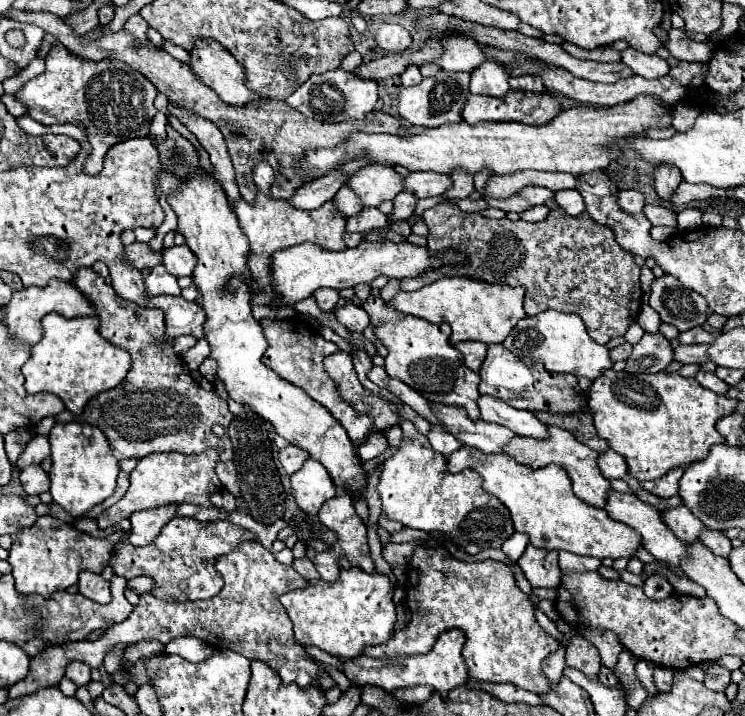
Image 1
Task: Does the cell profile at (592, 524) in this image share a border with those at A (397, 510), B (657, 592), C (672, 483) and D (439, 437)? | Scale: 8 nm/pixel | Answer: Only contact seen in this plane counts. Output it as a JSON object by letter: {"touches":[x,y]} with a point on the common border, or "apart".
{"A":{"touches":[483,489]},"B":"apart","C":"apart","D":{"touches":[454,451]}}

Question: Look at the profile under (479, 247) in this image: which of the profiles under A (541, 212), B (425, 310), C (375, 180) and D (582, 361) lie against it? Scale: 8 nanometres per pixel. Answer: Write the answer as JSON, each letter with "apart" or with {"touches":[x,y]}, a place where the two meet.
{"A":{"touches":[537,221]},"B":{"touches":[474,279]},"C":"apart","D":{"touches":[574,313]}}

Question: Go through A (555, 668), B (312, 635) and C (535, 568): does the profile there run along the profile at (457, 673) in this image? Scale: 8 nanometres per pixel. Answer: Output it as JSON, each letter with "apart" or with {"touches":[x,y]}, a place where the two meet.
{"A":"apart","B":{"touches":[353,658]},"C":"apart"}

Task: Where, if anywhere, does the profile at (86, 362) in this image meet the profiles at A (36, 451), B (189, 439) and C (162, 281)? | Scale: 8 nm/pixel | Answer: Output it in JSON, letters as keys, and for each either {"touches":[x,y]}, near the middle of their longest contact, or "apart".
{"A":"apart","B":{"touches":[115,385]},"C":"apart"}

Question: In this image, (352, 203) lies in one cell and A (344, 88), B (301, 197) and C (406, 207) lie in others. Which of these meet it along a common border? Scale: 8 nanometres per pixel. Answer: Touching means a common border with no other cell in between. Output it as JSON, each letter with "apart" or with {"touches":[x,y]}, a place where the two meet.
{"A":"apart","B":{"touches":[338,190]},"C":"apart"}

